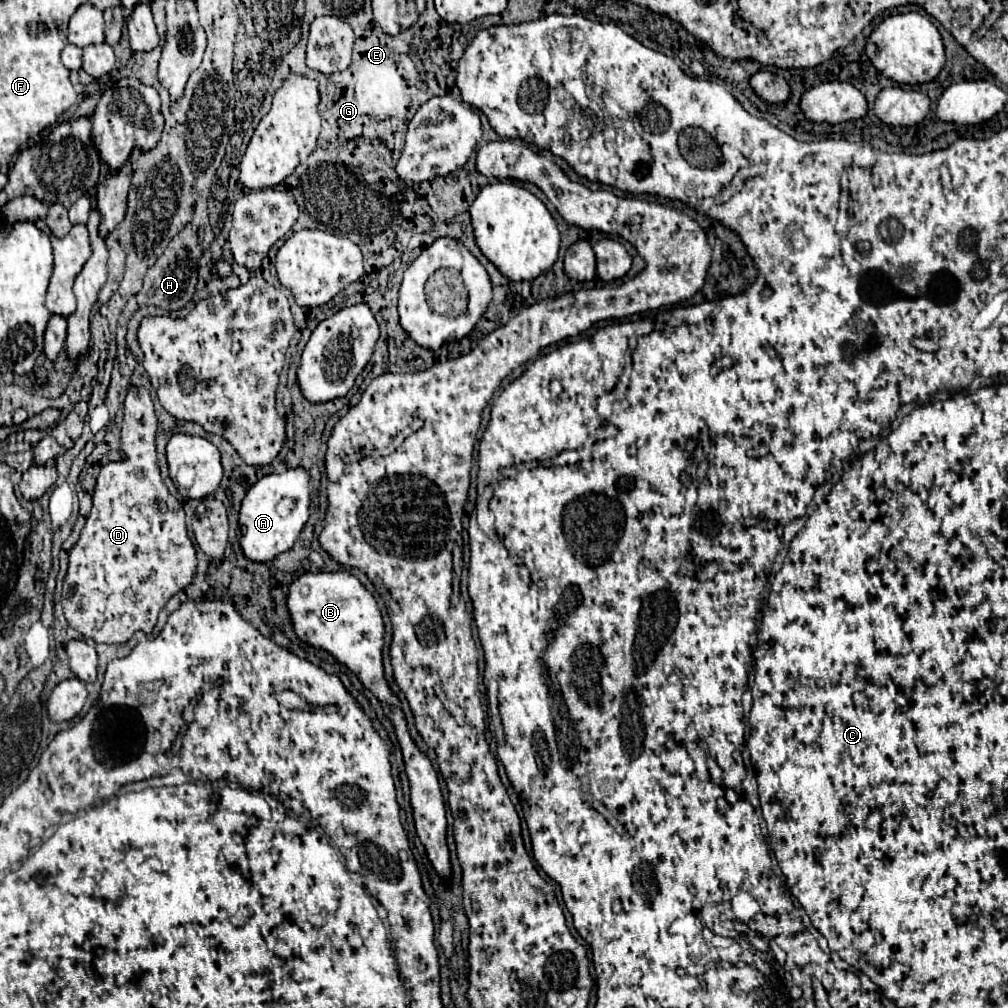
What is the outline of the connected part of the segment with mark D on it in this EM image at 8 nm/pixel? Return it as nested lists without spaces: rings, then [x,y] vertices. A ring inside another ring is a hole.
[[[133,386],[125,398],[125,418],[121,428],[121,460],[105,464],[99,472],[93,508],[81,530],[79,542],[69,552],[69,570],[63,582],[63,612],[67,624],[103,644],[125,644],[137,630],[151,632],[157,614],[171,596],[191,584],[197,572],[197,552],[187,534],[185,510],[181,502],[167,490],[155,452],[157,416],[147,388]]]

